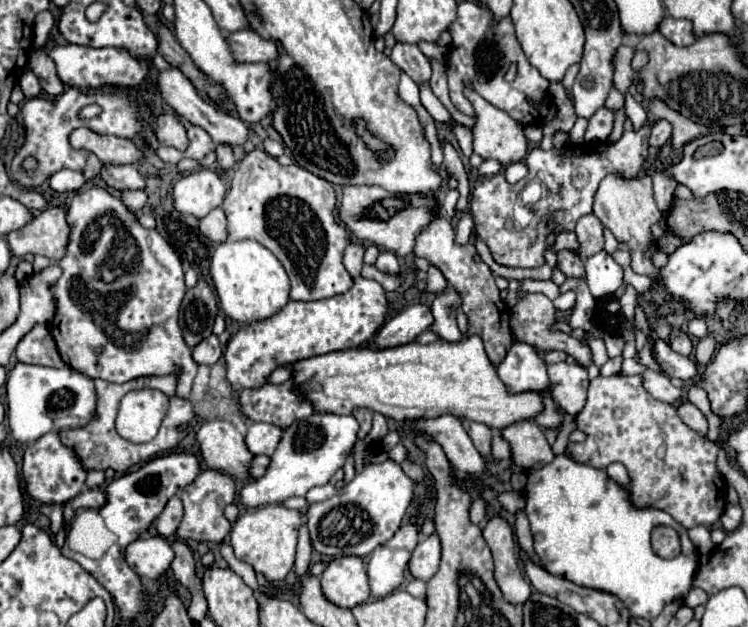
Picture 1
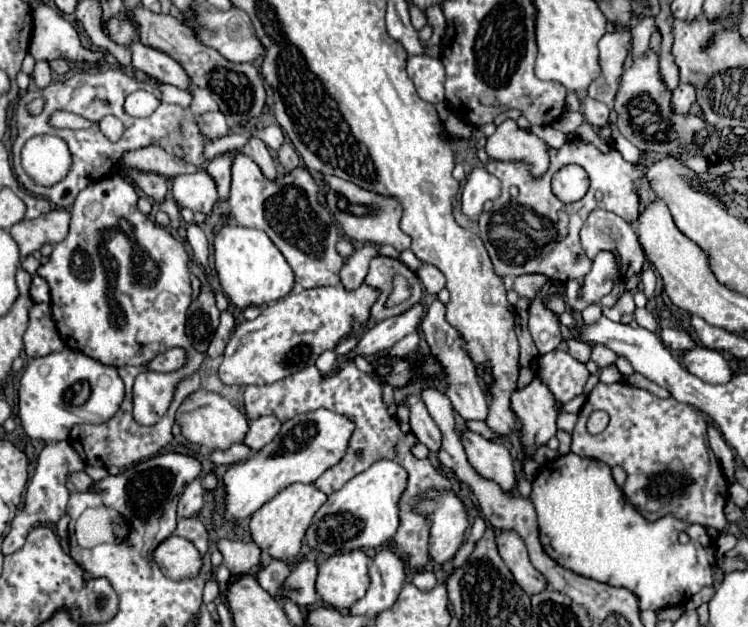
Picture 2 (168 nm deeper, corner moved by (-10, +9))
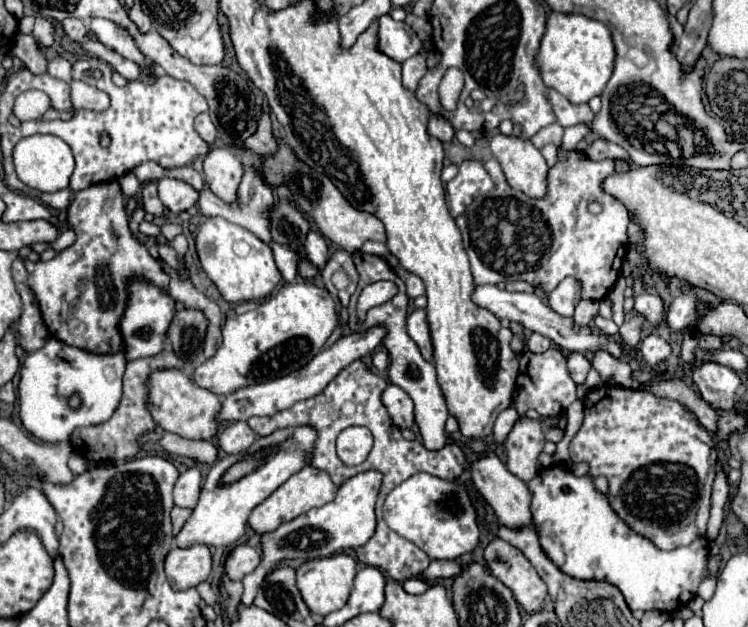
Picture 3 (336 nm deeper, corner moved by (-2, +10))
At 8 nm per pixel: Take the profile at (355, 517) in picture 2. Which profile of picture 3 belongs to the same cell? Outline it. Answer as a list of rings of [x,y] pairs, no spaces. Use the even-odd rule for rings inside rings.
[[[368,470],[362,474],[352,476],[346,480],[340,488],[338,494],[332,502],[312,508],[306,514],[280,524],[276,530],[260,534],[262,542],[262,562],[260,566],[248,574],[242,584],[244,584],[244,594],[242,594],[242,606],[252,606],[254,596],[258,586],[262,584],[264,576],[274,568],[274,564],[282,560],[312,560],[312,558],[324,558],[332,554],[340,554],[358,546],[364,546],[374,530],[376,530],[376,514],[374,514],[374,504],[376,496],[382,484],[382,474],[376,470]],[[284,552],[284,554],[282,554]]]

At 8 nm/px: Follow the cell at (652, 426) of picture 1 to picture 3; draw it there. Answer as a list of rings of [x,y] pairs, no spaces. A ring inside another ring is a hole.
[[[602,386],[594,388],[584,400],[584,422],[570,442],[570,458],[572,462],[586,462],[588,476],[608,478],[606,498],[630,530],[648,538],[660,550],[674,550],[706,532],[710,512],[710,492],[706,488],[710,472],[708,442],[710,434],[680,402],[658,398],[646,390]]]

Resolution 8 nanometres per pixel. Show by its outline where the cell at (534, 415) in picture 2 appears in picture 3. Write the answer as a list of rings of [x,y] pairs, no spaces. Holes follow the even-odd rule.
[[[522,418],[506,440],[506,468],[524,482],[536,476],[536,460],[544,448],[544,432],[538,420]]]

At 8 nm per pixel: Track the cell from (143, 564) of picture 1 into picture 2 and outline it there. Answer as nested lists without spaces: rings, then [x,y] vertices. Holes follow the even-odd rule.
[[[170,535],[168,539],[164,539],[152,553],[152,559],[170,579],[194,577],[194,575],[198,575],[198,571],[202,567],[198,549],[190,541],[178,537],[178,535]]]

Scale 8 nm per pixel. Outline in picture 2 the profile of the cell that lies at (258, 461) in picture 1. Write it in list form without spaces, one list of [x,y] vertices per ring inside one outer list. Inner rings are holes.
[[[238,443],[238,445],[232,445],[226,451],[214,451],[212,461],[216,465],[234,465],[234,463],[246,461],[250,457],[250,453],[252,453],[250,447],[244,447],[244,443]]]

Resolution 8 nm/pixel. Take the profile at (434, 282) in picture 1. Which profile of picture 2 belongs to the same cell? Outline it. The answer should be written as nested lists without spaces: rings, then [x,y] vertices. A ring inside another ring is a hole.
[[[422,265],[416,275],[420,277],[420,281],[424,283],[426,291],[428,293],[438,293],[444,289],[444,275],[440,275],[440,269],[438,267],[432,267],[432,265]]]

